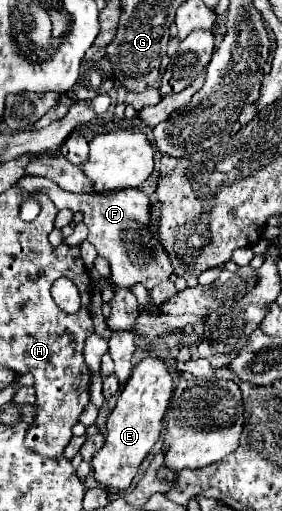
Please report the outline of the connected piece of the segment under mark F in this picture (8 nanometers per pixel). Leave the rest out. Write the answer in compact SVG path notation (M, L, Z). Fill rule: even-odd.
M25 175L17 181L17 187L27 191L37 191L47 195L57 209L71 209L81 211L83 221L89 229L87 241L95 245L99 257L109 261L111 267L111 281L117 287L129 287L133 283L143 283L147 289L155 287L161 281L167 281L173 273L169 257L159 247L159 243L149 235L149 197L139 189L121 189L115 193L71 193L59 189L59 185L51 183L47 177L33 177Z

